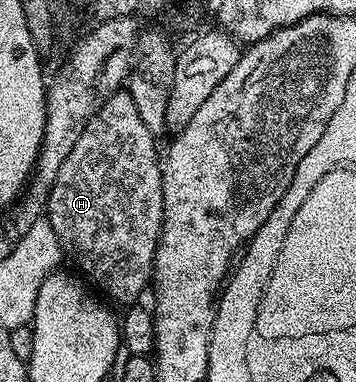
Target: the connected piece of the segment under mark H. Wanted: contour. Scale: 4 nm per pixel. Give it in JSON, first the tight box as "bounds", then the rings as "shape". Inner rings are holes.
{"bounds":[46,89,164,305],"shape":[[[121,89],[111,95],[102,105],[102,109],[98,109],[98,113],[94,113],[94,117],[90,117],[90,121],[86,125],[86,129],[82,129],[82,137],[78,137],[78,141],[74,145],[74,149],[70,149],[70,154],[66,156],[66,161],[62,161],[62,169],[58,169],[58,177],[54,177],[54,185],[50,189],[50,197],[48,198],[48,206],[46,208],[46,218],[48,224],[54,229],[54,233],[58,237],[63,254],[68,255],[74,262],[80,266],[79,274],[85,280],[93,279],[110,298],[111,302],[124,303],[123,305],[132,305],[137,302],[136,299],[144,290],[149,290],[150,284],[154,279],[154,264],[156,262],[156,242],[160,239],[160,233],[164,225],[164,194],[162,193],[162,159],[156,155],[157,136],[150,133],[150,129],[146,129],[146,124],[142,121],[142,116],[138,114],[138,109],[134,105],[132,98],[128,96],[127,90]]]}

